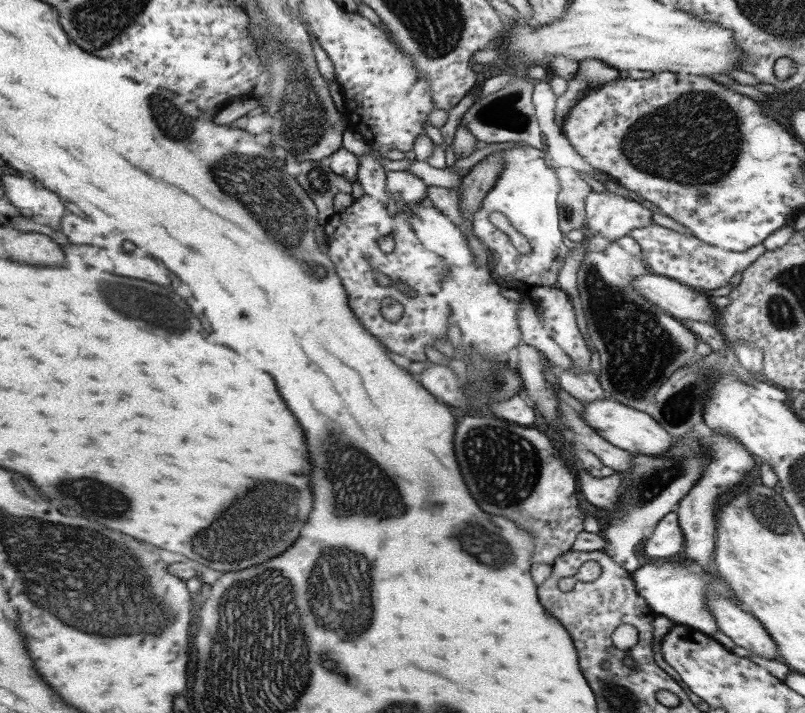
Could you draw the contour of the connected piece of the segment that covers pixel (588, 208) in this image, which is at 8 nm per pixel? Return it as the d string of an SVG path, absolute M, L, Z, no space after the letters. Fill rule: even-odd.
M592 191L585 200L585 213L586 223L589 231L594 236L604 236L610 242L614 242L616 239L630 235L632 230L636 228L646 228L646 226L652 226L656 224L653 221L652 213L650 209L646 209L640 203L628 200L613 194L612 192L594 192Z

